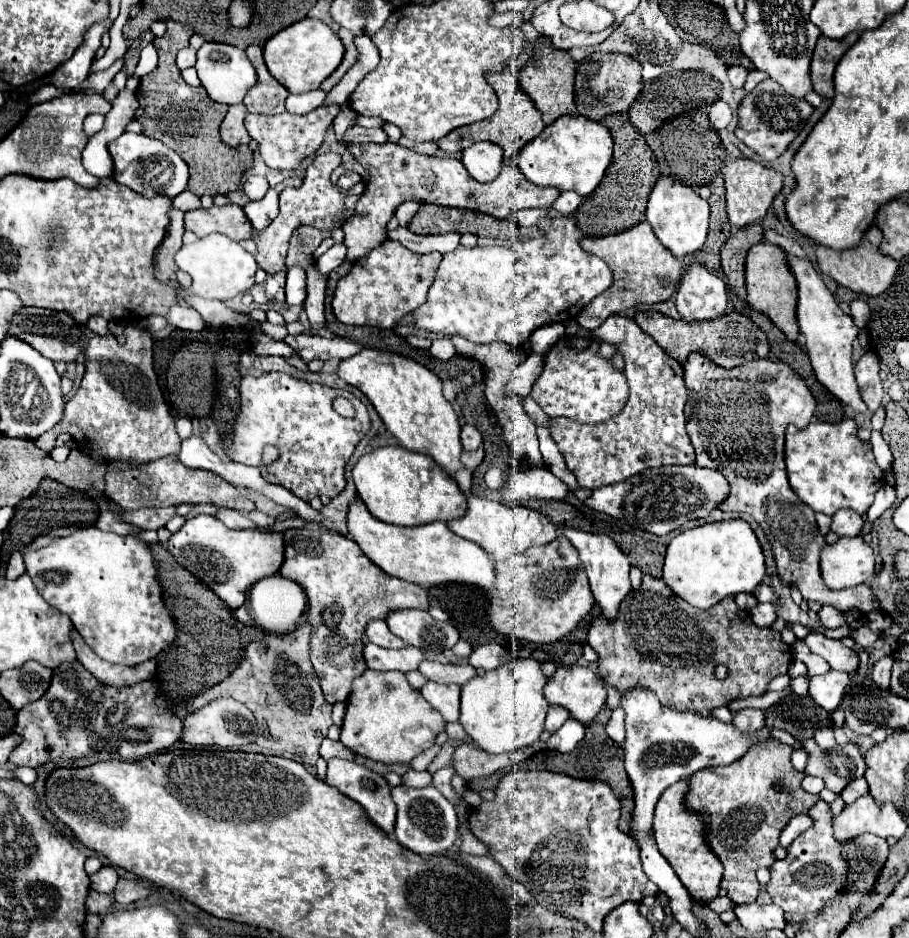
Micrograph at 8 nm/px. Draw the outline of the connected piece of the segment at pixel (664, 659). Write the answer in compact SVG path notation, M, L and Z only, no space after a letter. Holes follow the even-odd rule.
M643 577L641 589L637 589L637 591L633 589L633 591L623 599L619 617L617 617L611 625L607 625L607 621L603 621L603 617L595 619L595 621L591 623L591 627L589 627L587 643L589 643L589 645L597 651L597 655L599 655L599 659L597 659L597 673L601 675L601 679L603 679L605 683L613 685L613 687L619 689L619 691L627 691L627 689L631 689L631 687L647 687L647 689L651 689L651 691L657 693L657 697L663 701L663 705L671 705L671 707L681 709L681 711L695 711L695 713L699 713L699 715L703 715L703 717L711 715L713 709L717 709L717 707L721 707L721 705L727 705L727 703L733 701L733 699L745 699L745 697L749 697L749 695L763 695L763 693L767 691L769 681L771 681L773 677L777 677L777 675L785 675L787 669L789 669L789 663L791 663L791 659L793 659L791 649L781 641L781 635L779 635L777 631L773 631L773 629L761 629L761 627L757 627L757 625L751 621L751 615L749 615L747 611L741 611L741 609L735 605L733 597L727 597L727 599L719 601L717 605L713 605L711 609L701 611L701 609L695 609L695 607L687 605L681 597L675 597L667 587L663 587L663 581L661 581L661 579L655 579L655 577ZM717 665L725 665L725 667L729 669L729 673L727 673L727 677L725 677L723 681L715 677L715 667L717 667Z

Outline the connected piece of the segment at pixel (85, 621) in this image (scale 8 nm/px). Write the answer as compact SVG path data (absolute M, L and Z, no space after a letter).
M83 527L69 537L53 541L47 547L25 553L25 565L39 595L49 605L65 613L85 643L109 663L143 663L159 655L177 639L175 621L163 601L163 589L157 581L157 565L151 545L139 537L121 537L115 533L105 533L97 527Z

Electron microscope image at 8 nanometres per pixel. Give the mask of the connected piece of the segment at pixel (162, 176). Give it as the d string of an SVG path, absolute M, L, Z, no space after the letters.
M123 133L119 139L111 141L111 145L107 149L113 159L111 179L115 183L127 185L129 189L133 189L135 193L139 193L143 197L165 195L165 197L173 199L187 189L187 181L189 181L187 163L161 141L143 137L141 133Z

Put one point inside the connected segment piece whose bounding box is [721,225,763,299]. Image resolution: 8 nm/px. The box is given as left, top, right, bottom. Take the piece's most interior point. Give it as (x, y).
(733, 253)

